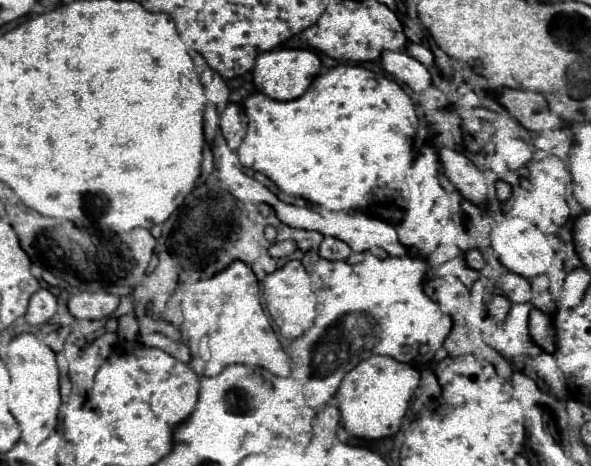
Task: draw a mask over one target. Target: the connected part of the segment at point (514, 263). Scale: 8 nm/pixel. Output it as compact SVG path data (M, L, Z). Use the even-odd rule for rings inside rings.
M499 220L493 230L491 230L491 248L497 256L497 260L513 274L519 274L523 278L535 278L539 274L545 274L555 258L555 250L547 238L547 234L543 234L535 224L531 222L517 222L517 220Z

